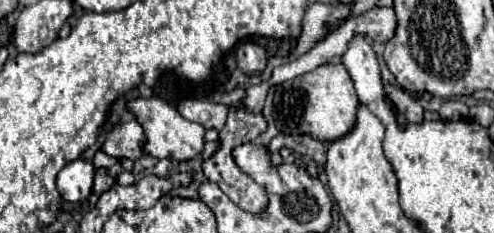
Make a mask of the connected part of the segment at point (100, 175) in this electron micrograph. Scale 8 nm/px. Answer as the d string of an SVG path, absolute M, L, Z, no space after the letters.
M98 169L96 171L96 177L94 177L94 189L92 191L96 195L102 195L106 189L112 187L112 183L114 183L114 177L110 177L108 169Z

